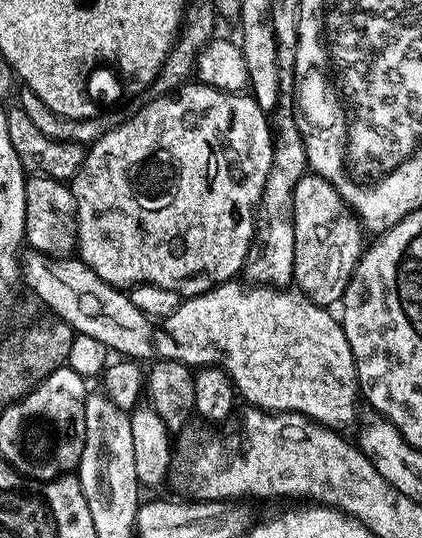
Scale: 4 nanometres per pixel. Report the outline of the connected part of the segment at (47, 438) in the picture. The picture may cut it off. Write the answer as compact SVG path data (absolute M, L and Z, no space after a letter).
M68 366L56 368L29 394L25 408L33 415L30 436L25 444L33 456L50 456L57 470L73 470L83 458L85 441L86 377L75 374Z

